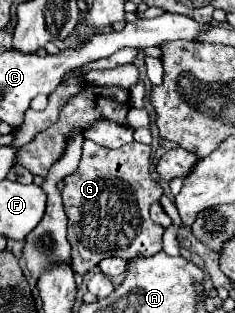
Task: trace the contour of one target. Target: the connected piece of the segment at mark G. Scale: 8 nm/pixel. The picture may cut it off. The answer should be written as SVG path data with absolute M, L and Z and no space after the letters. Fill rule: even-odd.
M89 139L83 141L79 169L63 179L63 205L69 217L67 239L71 243L71 269L75 273L85 275L109 255L133 259L161 251L165 229L149 217L149 207L161 199L163 187L151 179L149 157L151 147L137 141L115 151Z

